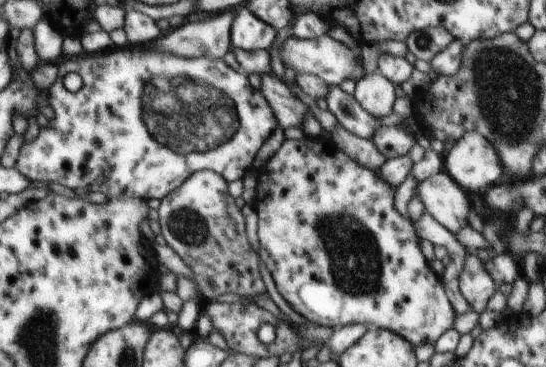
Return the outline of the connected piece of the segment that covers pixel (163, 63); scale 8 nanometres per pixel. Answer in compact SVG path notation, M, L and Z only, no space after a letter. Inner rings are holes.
M137 47L113 48L99 54L81 55L74 58L62 58L56 63L58 74L53 85L48 89L47 105L50 105L55 113L55 119L50 121L49 126L40 129L40 134L35 141L25 142L21 146L16 168L28 179L34 179L42 183L60 183L69 189L87 189L87 191L100 191L108 198L128 196L139 199L161 199L171 191L177 190L183 185L186 179L201 170L211 170L218 172L225 179L235 181L243 179L247 171L252 170L253 160L261 145L271 135L278 123L274 114L274 109L270 106L268 99L260 89L254 89L249 84L247 75L232 69L223 58L211 59L202 58L182 58L174 55L159 55L154 51L139 50ZM67 73L77 73L83 80L83 86L77 92L68 91L63 86L63 78Z

